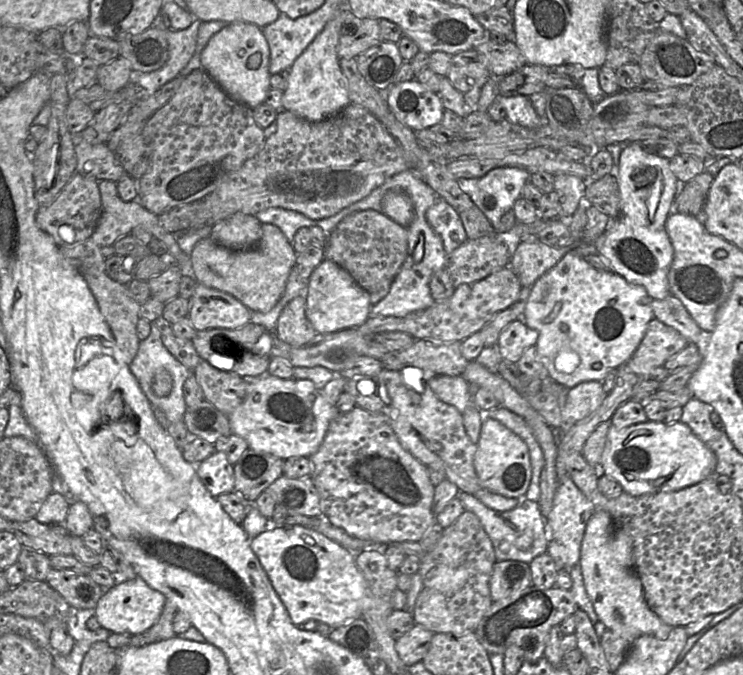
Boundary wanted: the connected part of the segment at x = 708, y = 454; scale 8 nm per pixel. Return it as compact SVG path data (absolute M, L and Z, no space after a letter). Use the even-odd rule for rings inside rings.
M648 420L644 423L628 427L616 427L611 424L607 442L601 458L603 473L616 480L624 492L633 496L655 494L659 492L677 491L695 485L716 473L717 457L714 452L683 423L654 422Z

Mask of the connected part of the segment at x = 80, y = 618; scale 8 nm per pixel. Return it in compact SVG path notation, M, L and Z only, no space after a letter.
M67 607L64 611L59 612L62 623L74 640L74 644L78 643L80 647L90 647L93 643L99 641L107 641L110 631L101 627L97 630L90 630L86 627L86 621L95 615L95 609L79 609L75 607Z

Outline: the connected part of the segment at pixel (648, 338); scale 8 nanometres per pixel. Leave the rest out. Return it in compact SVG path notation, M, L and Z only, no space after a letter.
M653 318L628 367L640 378L647 378L651 372L663 366L671 357L687 345L687 340L674 328Z

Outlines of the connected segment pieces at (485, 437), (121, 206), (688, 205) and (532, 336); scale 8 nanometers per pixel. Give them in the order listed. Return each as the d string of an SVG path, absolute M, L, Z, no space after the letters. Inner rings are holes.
M485 418L482 421L480 437L476 446L474 467L483 489L510 498L526 498L532 476L530 455L526 443L501 422Z
M101 180L99 181L98 187L101 197L101 215L90 238L100 248L113 245L118 239L129 235L135 227L142 226L146 228L153 237L165 244L168 253L175 258L176 264L180 267L183 276L193 277L190 257L180 249L177 243L176 234L166 232L160 225L157 215L148 211L138 199L131 202L123 201L117 192L116 183L113 181Z
M703 171L691 180L680 184L680 191L674 199L674 211L700 217L713 179L712 175Z
M522 319L510 322L499 334L497 345L505 360L516 363L524 350L536 345L538 332L529 328Z

